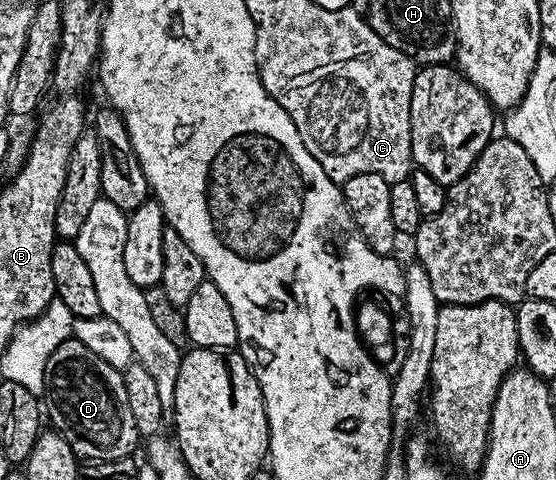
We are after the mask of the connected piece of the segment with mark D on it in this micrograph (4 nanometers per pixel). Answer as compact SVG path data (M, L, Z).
M71 336L70 339L67 340L64 344L60 344L60 348L56 348L56 352L52 352L52 356L48 356L48 364L46 365L46 392L44 395L44 406L48 411L48 422L53 429L57 430L60 436L64 436L64 440L68 440L68 448L72 448L72 452L74 455L80 459L85 460L86 462L103 462L104 460L120 460L121 458L131 457L135 452L134 449L139 449L140 446L140 435L138 433L138 429L136 428L136 420L132 420L132 412L128 409L128 392L124 388L124 380L122 379L122 371L117 370L116 368L112 368L112 364L104 364L104 360L100 360L100 356L96 356L96 352L90 351L89 348L84 348L84 344L80 344L80 340Z

